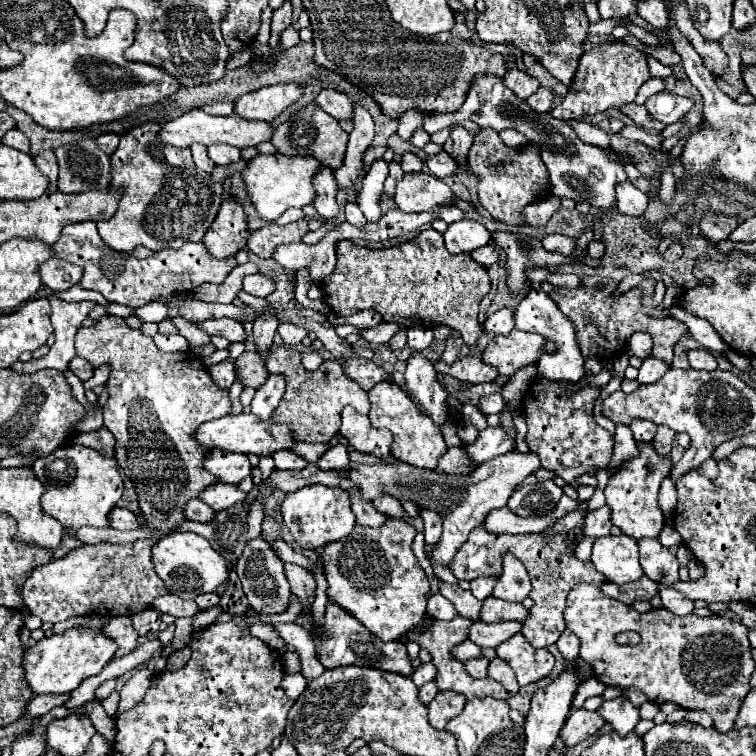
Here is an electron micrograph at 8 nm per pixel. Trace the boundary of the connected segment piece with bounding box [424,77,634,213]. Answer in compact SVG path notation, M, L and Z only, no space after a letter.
M476 77L476 81L470 87L470 93L462 105L460 111L452 115L432 115L424 117L424 131L426 133L436 133L456 125L460 121L474 121L480 127L490 127L496 131L502 129L516 129L522 135L526 135L530 141L536 141L540 145L540 155L542 161L548 167L550 173L550 185L552 193L558 197L570 197L574 201L586 201L592 207L600 209L598 213L610 213L612 207L616 207L616 183L628 181L628 175L624 171L626 163L634 163L634 159L628 159L628 155L608 147L600 149L588 143L582 143L574 129L560 119L554 119L548 113L534 113L528 103L520 101L506 85L500 81L500 77Z

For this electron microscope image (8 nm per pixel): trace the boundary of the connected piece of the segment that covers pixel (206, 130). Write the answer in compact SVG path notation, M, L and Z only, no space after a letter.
M192 109L188 113L184 113L182 117L178 117L176 121L162 123L160 139L168 141L174 147L190 147L192 143L202 143L202 145L228 143L228 145L234 145L238 149L244 149L248 145L256 147L262 141L270 141L272 133L274 133L274 127L266 121L248 121L248 119L238 117L236 113L226 115L226 117L212 117L212 115L206 115L202 109Z

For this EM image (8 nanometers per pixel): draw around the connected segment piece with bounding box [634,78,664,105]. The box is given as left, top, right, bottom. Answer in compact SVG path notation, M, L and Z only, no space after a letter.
M650 78L638 90L634 102L643 105L648 97L664 90L664 80L662 78Z

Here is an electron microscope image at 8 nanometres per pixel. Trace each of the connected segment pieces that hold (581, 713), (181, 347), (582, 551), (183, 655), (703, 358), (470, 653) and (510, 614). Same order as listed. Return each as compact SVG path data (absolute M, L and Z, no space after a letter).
M576 709L570 713L566 725L562 727L560 739L564 741L566 747L574 747L574 745L590 739L592 735L596 735L602 725L604 725L604 719L598 713L586 711L586 709Z
M156 333L152 337L156 341L156 347L162 349L162 351L188 351L188 341L180 335L162 335L162 333Z
M582 537L575 549L576 552L574 554L580 561L586 562L590 560L591 553L592 553L592 546L593 546L594 539L589 537Z
M184 647L184 649L180 649L180 651L174 651L174 653L168 657L168 665L166 665L166 669L168 669L168 671L176 671L176 669L184 667L184 665L188 663L190 653L192 653L192 651L190 651L188 647Z
M694 349L688 351L688 361L692 369L704 369L704 371L714 371L718 369L718 361L714 357L714 353L704 351L704 349Z
M468 639L464 641L464 643L460 643L460 645L456 645L454 649L452 649L452 657L454 659L458 659L458 661L466 661L466 659L472 659L472 657L476 657L476 655L480 655L480 649L474 645L474 643L470 643Z
M488 597L482 607L480 619L486 623L498 623L498 621L524 621L528 617L528 609L522 603L508 603L502 599Z

